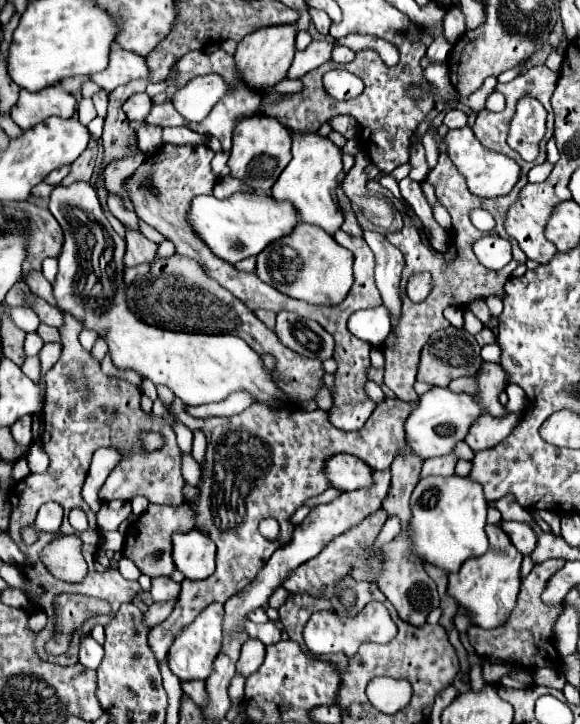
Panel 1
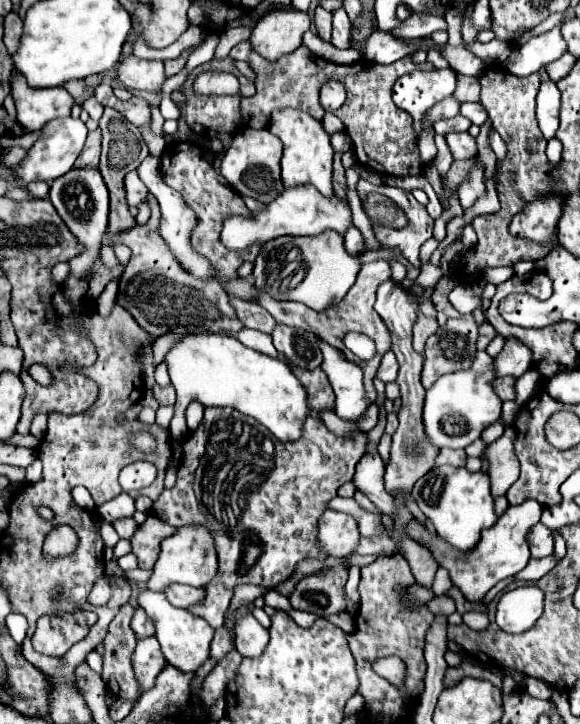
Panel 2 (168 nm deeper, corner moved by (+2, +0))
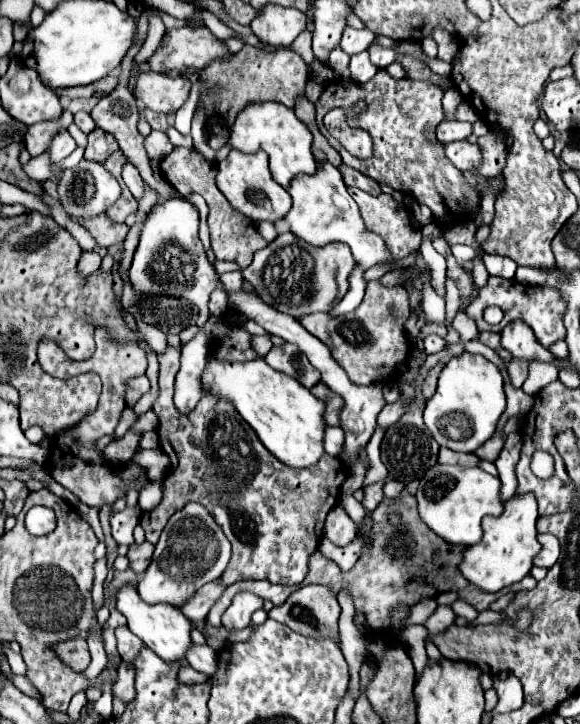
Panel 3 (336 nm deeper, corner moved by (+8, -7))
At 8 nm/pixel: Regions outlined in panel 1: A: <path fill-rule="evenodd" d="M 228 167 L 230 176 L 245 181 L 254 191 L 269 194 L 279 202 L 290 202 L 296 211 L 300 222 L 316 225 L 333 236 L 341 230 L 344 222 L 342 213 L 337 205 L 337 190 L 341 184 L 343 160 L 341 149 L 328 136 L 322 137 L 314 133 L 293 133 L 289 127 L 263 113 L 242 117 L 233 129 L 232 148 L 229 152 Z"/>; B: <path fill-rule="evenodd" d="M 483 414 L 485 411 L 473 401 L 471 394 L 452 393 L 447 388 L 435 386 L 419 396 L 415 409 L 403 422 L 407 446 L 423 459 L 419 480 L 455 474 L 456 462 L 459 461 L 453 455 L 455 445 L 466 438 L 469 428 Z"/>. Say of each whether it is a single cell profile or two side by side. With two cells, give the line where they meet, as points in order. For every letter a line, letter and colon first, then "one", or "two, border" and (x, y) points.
A: two, border (293, 133), (291, 135), (290, 159), (269, 188), (269, 193)
B: two, border (452, 452), (437, 456), (423, 460)

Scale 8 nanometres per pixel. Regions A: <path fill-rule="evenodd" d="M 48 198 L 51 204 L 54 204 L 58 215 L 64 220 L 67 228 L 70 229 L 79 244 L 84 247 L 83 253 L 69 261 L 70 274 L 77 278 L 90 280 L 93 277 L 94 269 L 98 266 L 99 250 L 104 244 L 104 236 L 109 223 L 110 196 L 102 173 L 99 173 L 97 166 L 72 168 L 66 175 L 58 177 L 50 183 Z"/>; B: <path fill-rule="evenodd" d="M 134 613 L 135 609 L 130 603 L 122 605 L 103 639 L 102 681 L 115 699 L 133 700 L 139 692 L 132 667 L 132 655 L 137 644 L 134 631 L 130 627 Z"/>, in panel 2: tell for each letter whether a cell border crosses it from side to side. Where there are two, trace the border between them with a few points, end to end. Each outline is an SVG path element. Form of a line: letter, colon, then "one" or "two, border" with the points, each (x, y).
A: one
B: one

